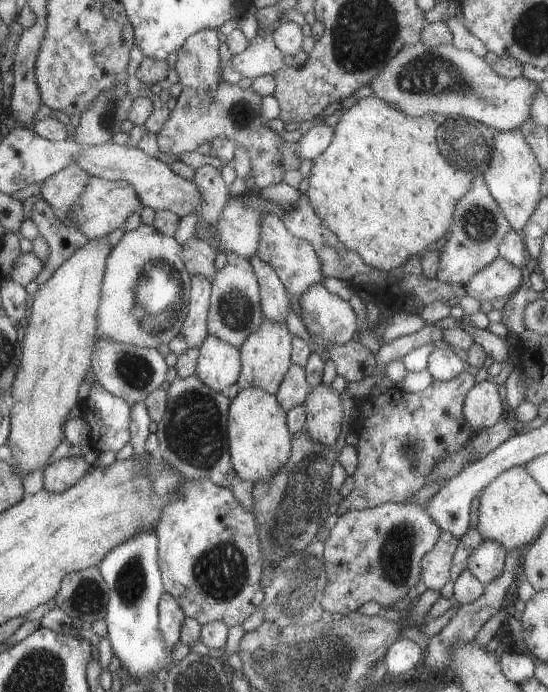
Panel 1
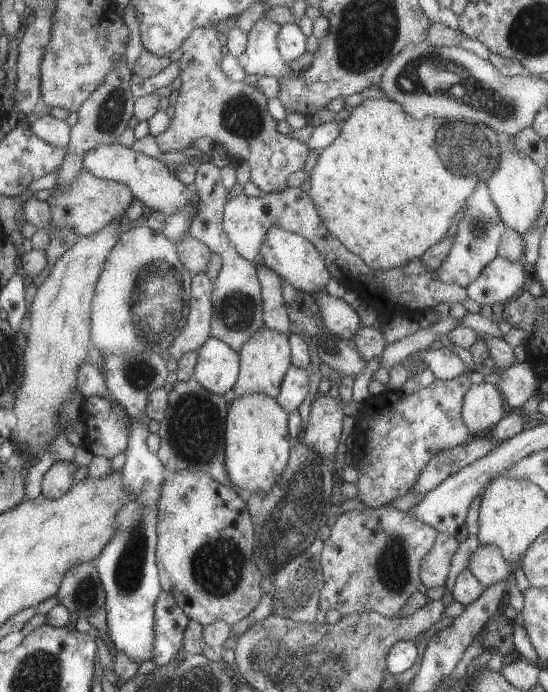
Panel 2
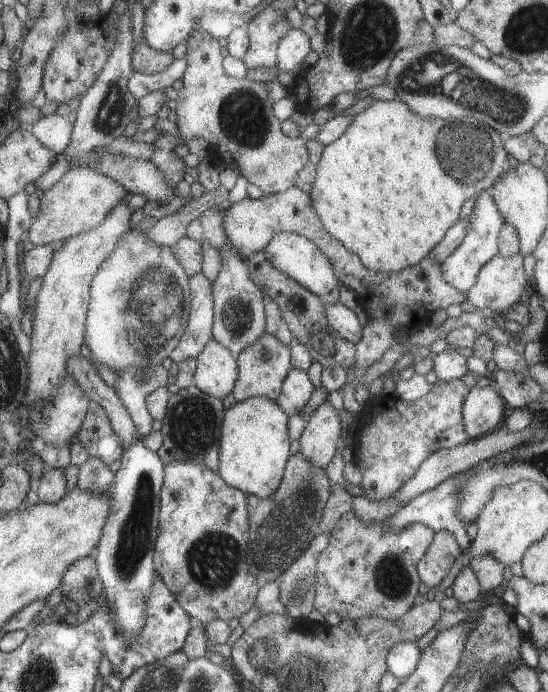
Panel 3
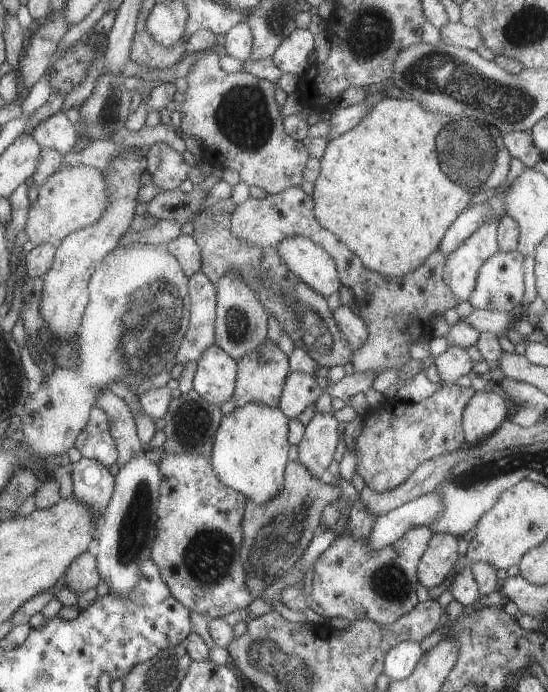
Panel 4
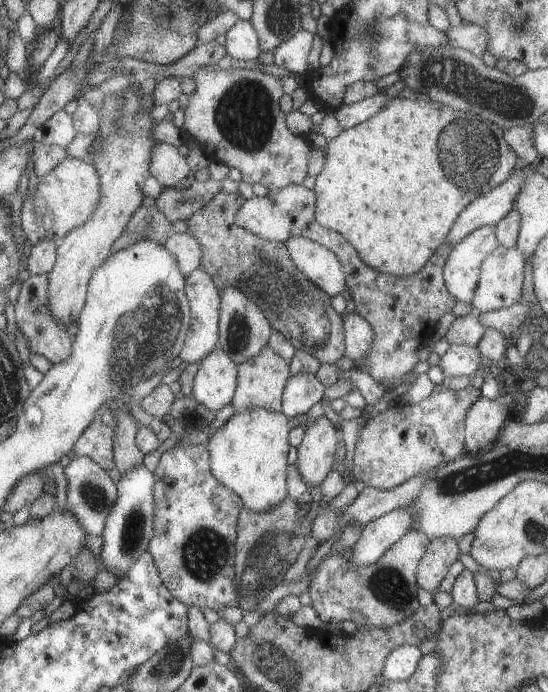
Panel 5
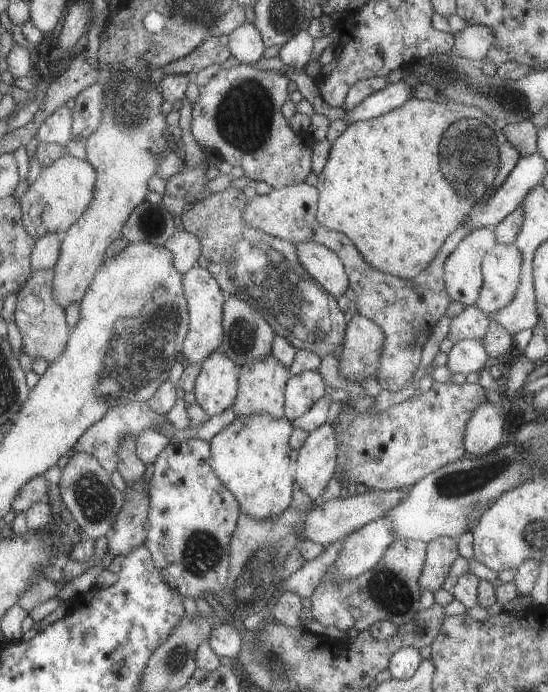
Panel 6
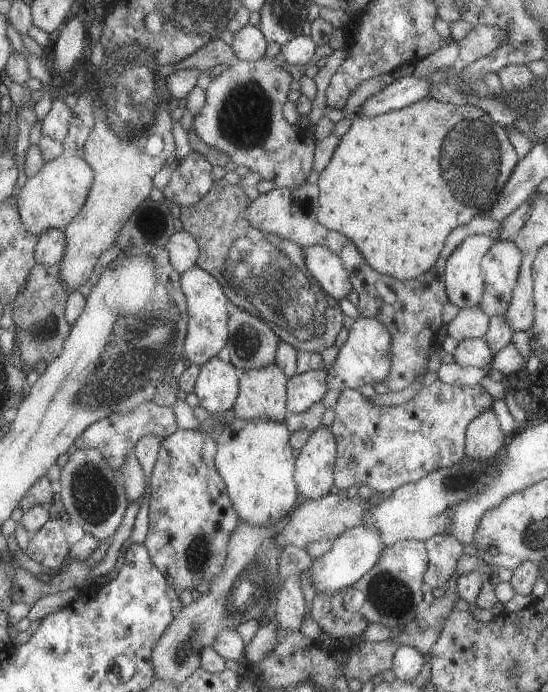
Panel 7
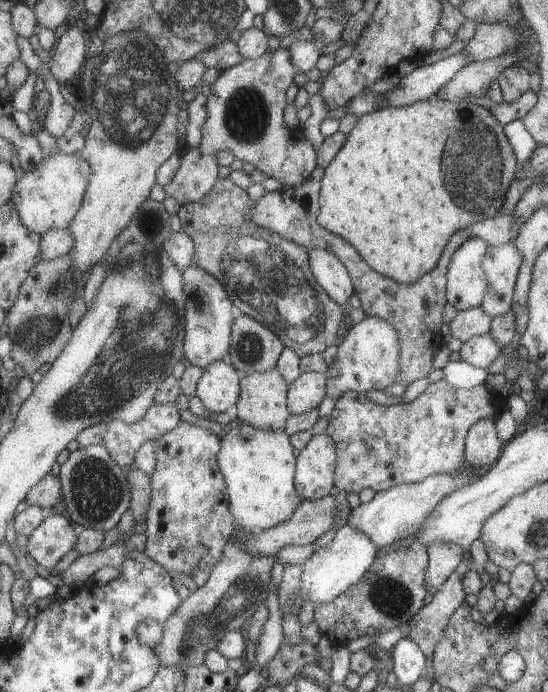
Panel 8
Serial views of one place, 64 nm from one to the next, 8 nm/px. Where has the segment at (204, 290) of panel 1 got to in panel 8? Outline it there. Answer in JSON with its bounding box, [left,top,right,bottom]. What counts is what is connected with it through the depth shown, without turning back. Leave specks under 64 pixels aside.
[181,266,238,370]

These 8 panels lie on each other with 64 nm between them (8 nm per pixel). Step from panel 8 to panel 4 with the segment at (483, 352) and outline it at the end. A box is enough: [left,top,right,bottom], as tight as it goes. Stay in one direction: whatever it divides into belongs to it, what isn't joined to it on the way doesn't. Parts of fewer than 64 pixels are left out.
[434,346,474,383]

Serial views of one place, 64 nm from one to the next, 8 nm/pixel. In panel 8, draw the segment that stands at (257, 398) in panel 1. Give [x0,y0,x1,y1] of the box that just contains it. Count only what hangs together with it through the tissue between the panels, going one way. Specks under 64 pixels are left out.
[216,424,301,532]

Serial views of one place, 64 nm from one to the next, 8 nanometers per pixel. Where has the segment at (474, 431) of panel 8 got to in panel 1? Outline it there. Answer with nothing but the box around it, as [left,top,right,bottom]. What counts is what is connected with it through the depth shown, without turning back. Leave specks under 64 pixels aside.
[464,379,501,432]

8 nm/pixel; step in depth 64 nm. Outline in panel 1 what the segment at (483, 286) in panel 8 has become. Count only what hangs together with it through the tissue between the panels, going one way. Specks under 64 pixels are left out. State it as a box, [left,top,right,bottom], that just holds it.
[435,176,511,287]

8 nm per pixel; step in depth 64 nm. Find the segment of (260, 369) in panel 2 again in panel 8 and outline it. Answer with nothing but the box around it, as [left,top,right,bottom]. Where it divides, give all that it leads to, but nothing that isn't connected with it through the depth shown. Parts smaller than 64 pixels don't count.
[235,369,289,431]

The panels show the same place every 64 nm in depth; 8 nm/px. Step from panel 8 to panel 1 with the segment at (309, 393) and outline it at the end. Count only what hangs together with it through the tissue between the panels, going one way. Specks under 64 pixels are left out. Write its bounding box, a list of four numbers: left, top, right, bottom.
[275,364,310,414]

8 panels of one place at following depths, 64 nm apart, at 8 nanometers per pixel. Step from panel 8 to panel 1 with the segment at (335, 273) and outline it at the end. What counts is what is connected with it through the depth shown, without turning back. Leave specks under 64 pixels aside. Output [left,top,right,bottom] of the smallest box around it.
[256,215,323,296]

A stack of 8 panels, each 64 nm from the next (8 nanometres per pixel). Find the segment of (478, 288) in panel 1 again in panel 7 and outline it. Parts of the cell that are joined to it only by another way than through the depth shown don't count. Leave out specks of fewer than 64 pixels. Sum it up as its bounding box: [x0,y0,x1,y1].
[479,240,521,317]

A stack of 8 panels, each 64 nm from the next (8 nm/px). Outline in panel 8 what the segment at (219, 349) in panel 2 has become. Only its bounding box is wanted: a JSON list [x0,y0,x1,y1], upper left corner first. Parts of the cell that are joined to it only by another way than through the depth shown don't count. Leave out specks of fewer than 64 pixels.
[195,361,239,413]

